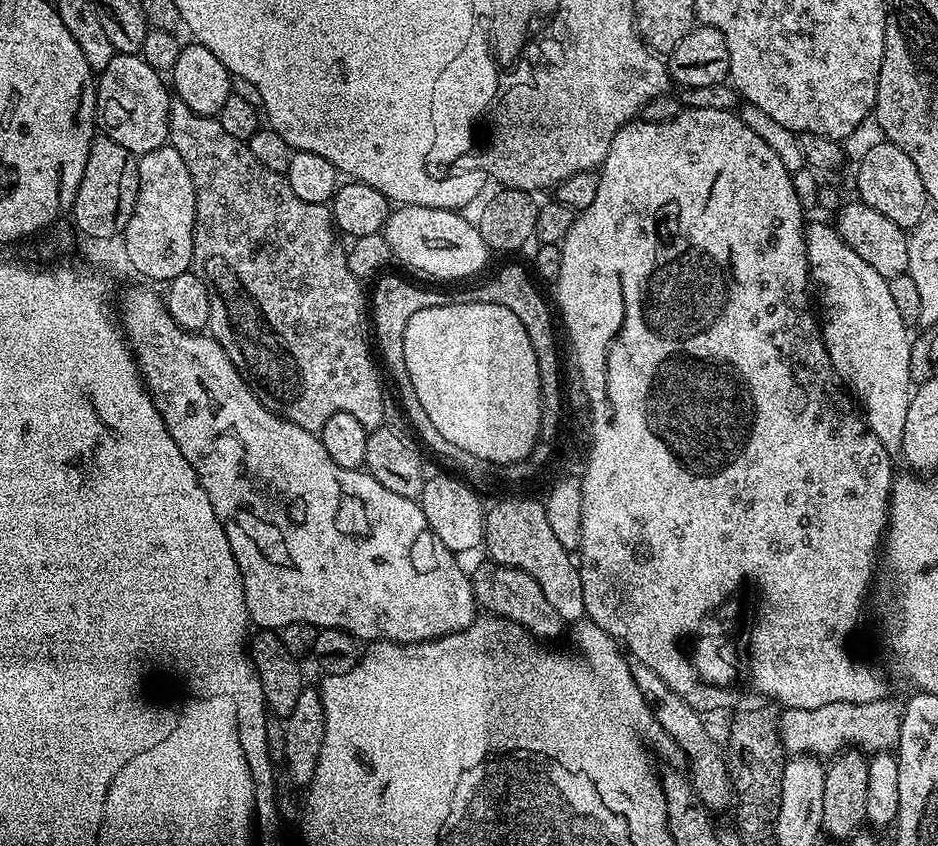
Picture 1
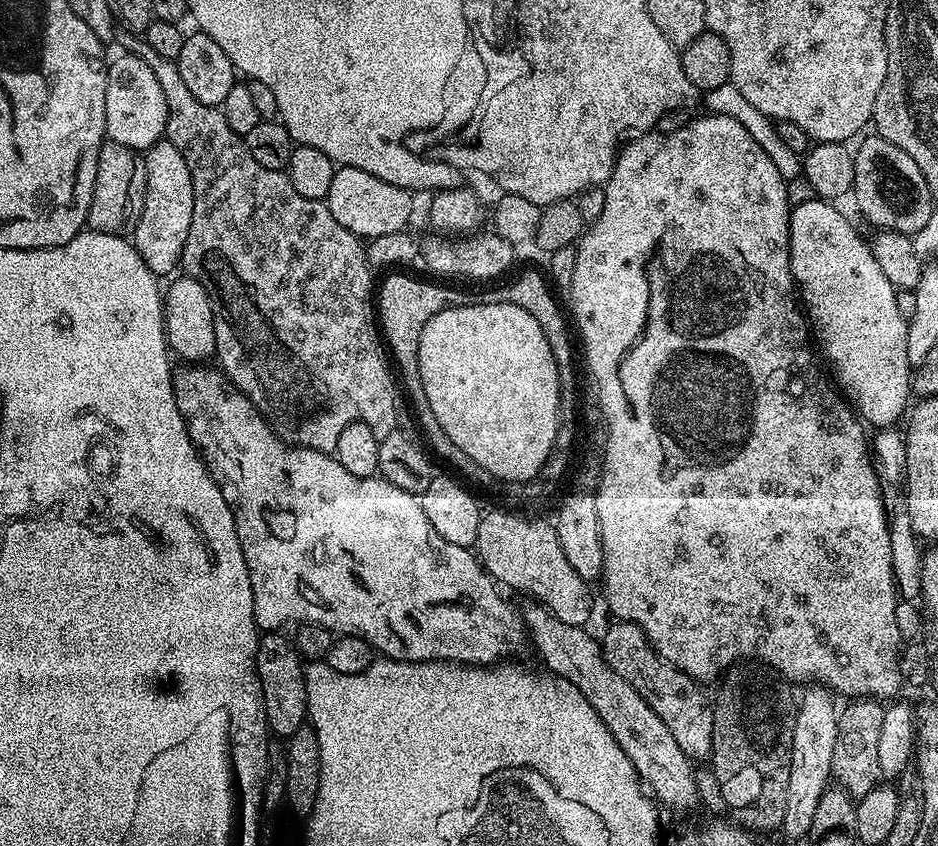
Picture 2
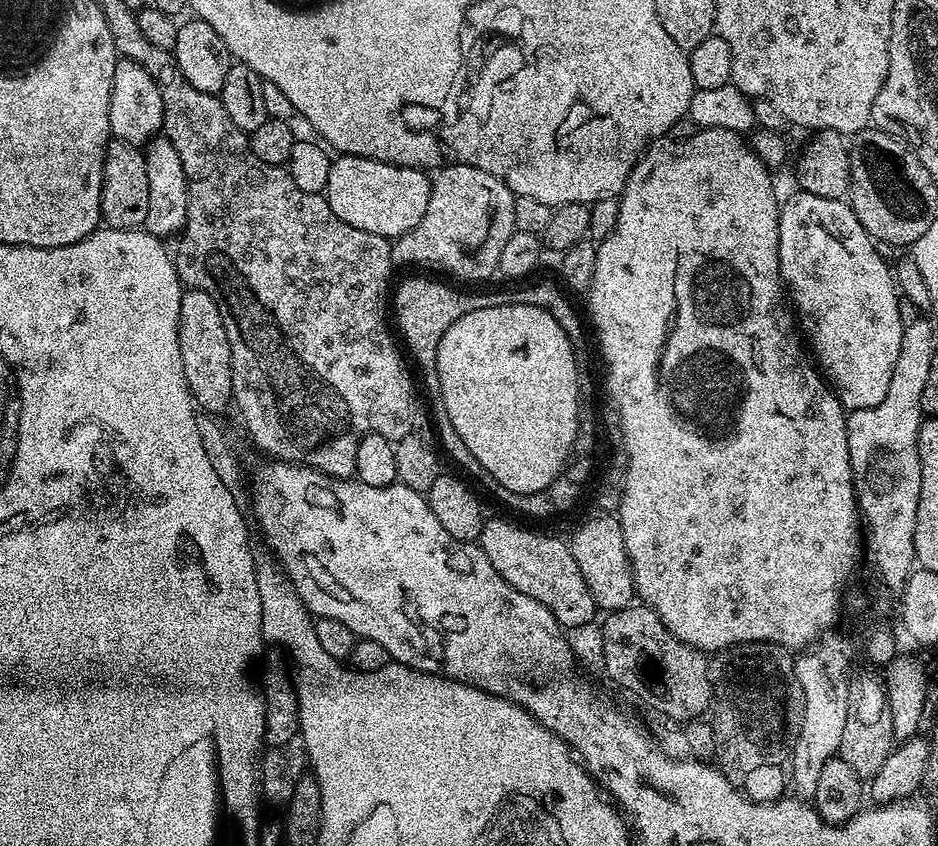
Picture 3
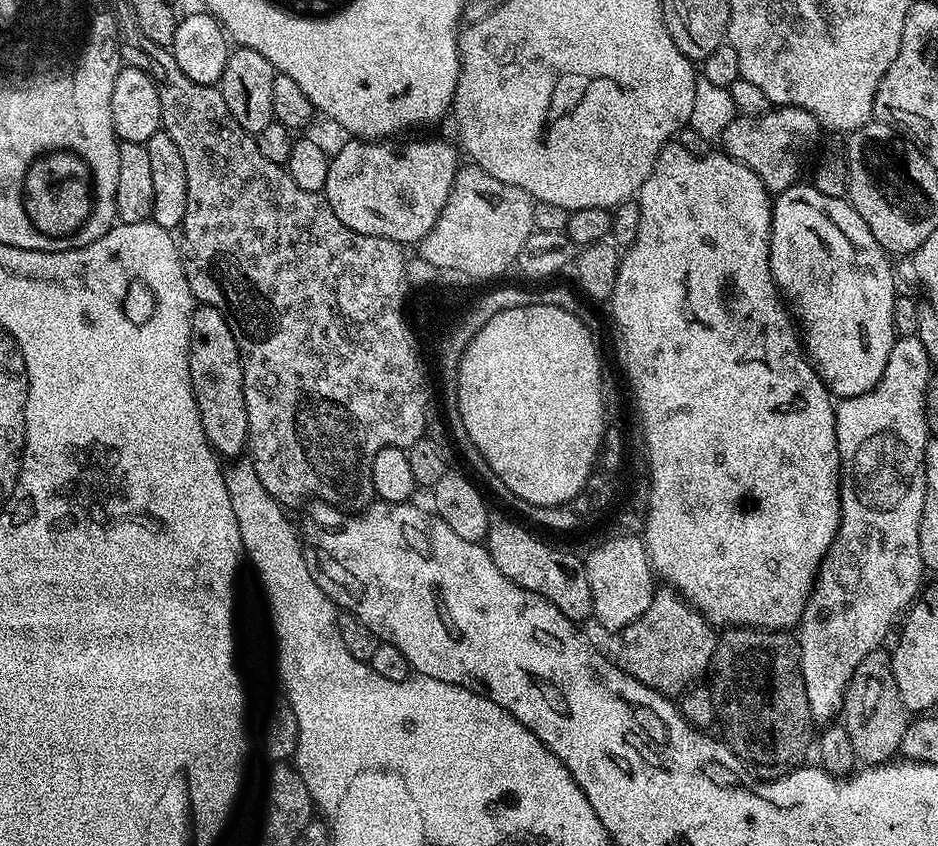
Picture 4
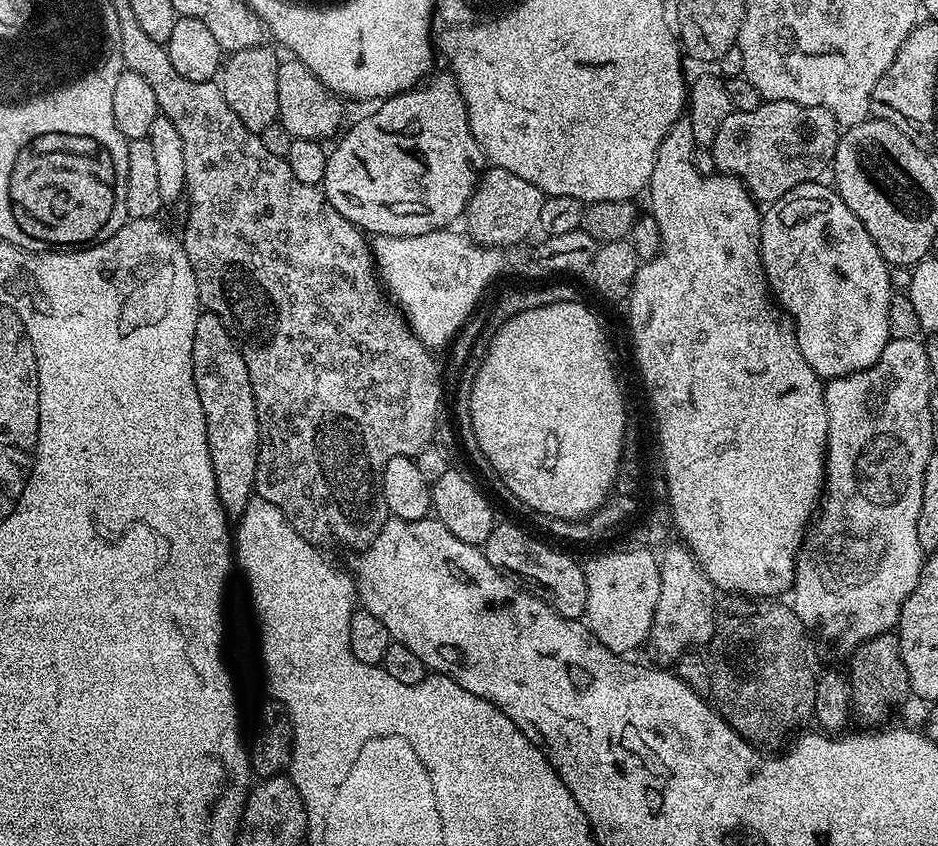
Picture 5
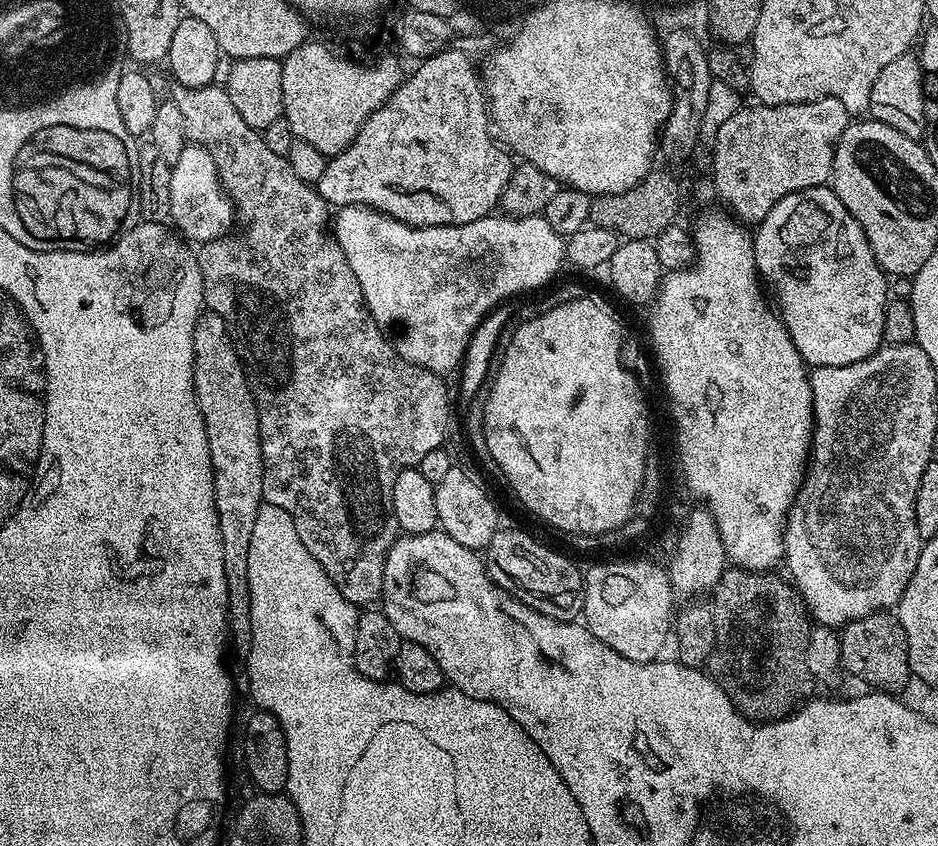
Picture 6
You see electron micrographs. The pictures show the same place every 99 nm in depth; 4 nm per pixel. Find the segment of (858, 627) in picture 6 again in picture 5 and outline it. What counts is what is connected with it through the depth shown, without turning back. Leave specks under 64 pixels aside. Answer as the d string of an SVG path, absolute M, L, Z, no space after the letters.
M895 631L878 634L874 639L859 644L851 656L850 683L855 711L859 715L861 712L868 720L886 719L891 708L899 709L910 696L908 671L902 662L899 635Z

